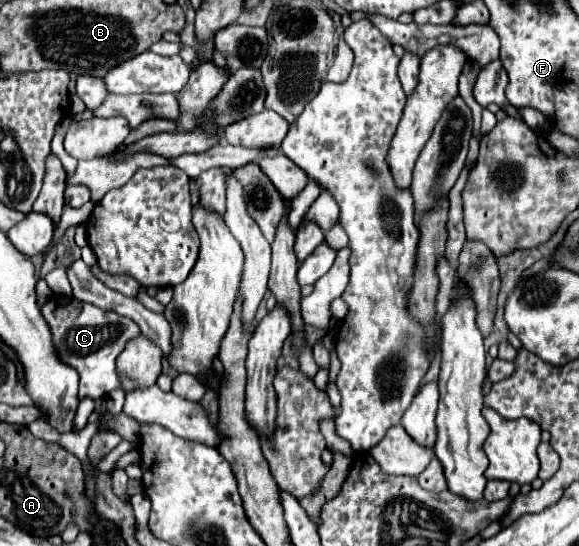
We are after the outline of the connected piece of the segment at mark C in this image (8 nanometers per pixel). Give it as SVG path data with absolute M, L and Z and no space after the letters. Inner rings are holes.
M52 296L42 306L42 316L50 324L60 358L64 358L64 362L68 362L80 374L80 398L90 396L96 400L106 396L110 390L120 388L118 378L114 376L114 362L126 348L128 340L140 336L140 326L132 318L66 296Z

